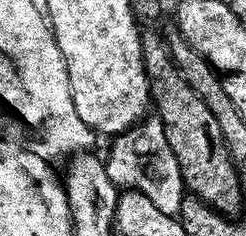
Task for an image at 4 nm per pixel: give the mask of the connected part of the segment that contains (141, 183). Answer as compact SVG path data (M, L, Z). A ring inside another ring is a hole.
M148 116L138 125L118 134L112 141L115 142L111 145L111 154L106 154L105 164L109 179L113 179L115 186L123 191L135 189L154 203L157 211L165 211L165 215L170 217L178 215L185 200L183 176L158 116Z

